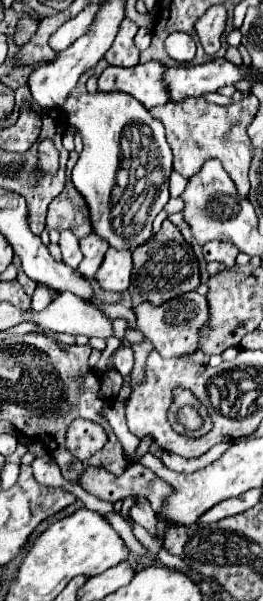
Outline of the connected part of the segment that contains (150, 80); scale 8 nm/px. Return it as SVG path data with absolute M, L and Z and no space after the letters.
M160 61L140 63L130 69L106 67L98 77L98 91L124 91L136 97L146 109L168 103L168 93L164 91L164 71L168 67Z

